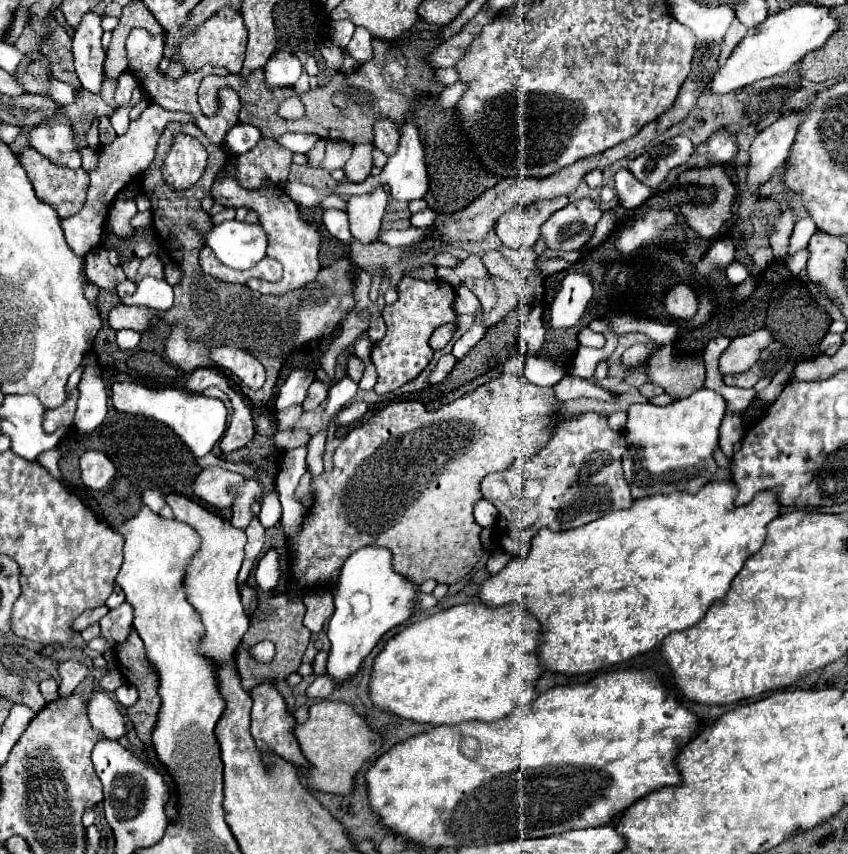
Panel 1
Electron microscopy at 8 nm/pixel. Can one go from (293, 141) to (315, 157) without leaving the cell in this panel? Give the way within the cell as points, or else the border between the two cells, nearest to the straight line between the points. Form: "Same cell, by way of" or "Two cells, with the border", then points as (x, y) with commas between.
Two cells, with the border (306, 154), (308, 153), (308, 151), (311, 151), (322, 139)

